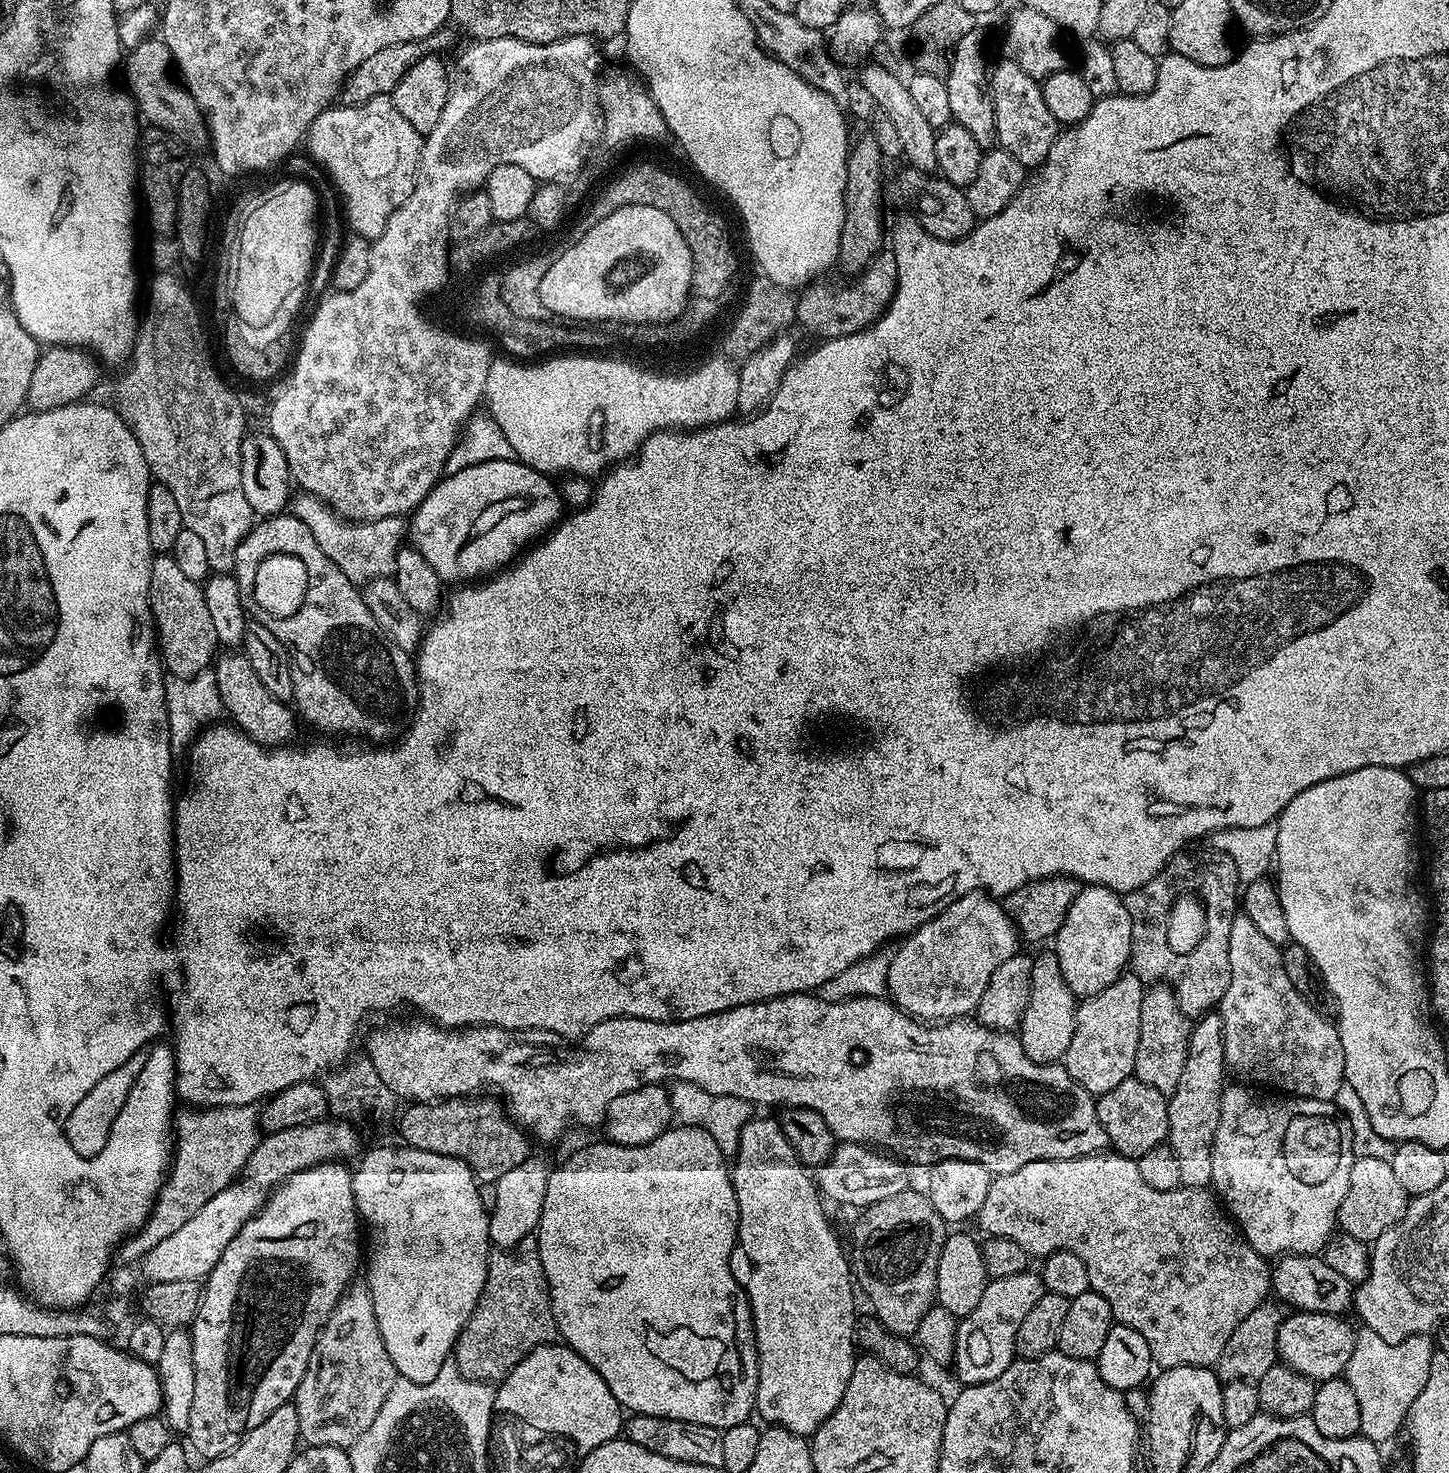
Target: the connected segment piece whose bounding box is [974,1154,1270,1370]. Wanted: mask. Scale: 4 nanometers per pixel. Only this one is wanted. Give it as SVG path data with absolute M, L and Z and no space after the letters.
M1097 1154L1095 1156L1079 1156L1078 1158L1062 1158L1061 1160L1039 1160L1038 1162L1028 1162L1026 1166L1022 1166L1019 1170L1014 1170L1010 1174L1002 1174L996 1176L992 1181L990 1190L986 1193L986 1202L982 1202L982 1210L974 1217L975 1223L980 1223L980 1228L984 1234L988 1236L1001 1236L1002 1238L1010 1238L1010 1242L1018 1242L1018 1246L1022 1246L1022 1250L1028 1252L1029 1257L1047 1258L1054 1255L1055 1252L1069 1251L1070 1254L1076 1254L1086 1266L1089 1275L1089 1286L1091 1291L1102 1294L1102 1298L1106 1298L1110 1302L1110 1310L1112 1311L1112 1319L1117 1324L1125 1324L1130 1326L1130 1330L1138 1330L1138 1334L1142 1334L1142 1338L1146 1338L1146 1346L1150 1346L1150 1354L1152 1355L1153 1365L1157 1369L1163 1370L1173 1368L1174 1366L1198 1366L1206 1368L1215 1365L1216 1359L1222 1354L1222 1350L1226 1350L1226 1342L1230 1342L1230 1334L1234 1334L1234 1326L1238 1326L1238 1322L1242 1322L1242 1318L1246 1318L1246 1314L1250 1314L1250 1310L1254 1310L1258 1305L1265 1303L1270 1296L1270 1264L1265 1257L1260 1256L1254 1250L1254 1246L1250 1246L1250 1242L1240 1233L1236 1227L1236 1221L1228 1215L1227 1211L1222 1207L1221 1201L1208 1188L1186 1188L1178 1187L1174 1190L1153 1190L1152 1187L1146 1186L1146 1182L1142 1182L1142 1174L1138 1174L1138 1166L1136 1160L1130 1156L1121 1156L1119 1154Z

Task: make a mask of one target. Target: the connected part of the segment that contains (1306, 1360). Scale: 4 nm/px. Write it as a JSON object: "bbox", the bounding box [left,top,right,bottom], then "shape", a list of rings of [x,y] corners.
{"bbox":[1276,1311,1356,1382],"shape":[[[1293,1311],[1285,1315],[1276,1332],[1277,1357],[1288,1367],[1298,1370],[1298,1374],[1317,1382],[1343,1377],[1350,1354],[1354,1354],[1356,1341],[1356,1332],[1346,1321],[1338,1316],[1317,1312]]]}

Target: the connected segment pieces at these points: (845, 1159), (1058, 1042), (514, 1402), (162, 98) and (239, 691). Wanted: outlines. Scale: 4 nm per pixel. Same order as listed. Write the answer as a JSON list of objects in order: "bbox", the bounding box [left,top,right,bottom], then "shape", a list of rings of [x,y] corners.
[{"bbox":[815,1143,909,1210],"shape":[[[837,1143],[832,1150],[832,1157],[825,1164],[815,1169],[816,1187],[825,1201],[833,1200],[836,1204],[849,1204],[855,1210],[863,1210],[874,1202],[885,1198],[894,1198],[894,1194],[909,1191],[907,1163],[893,1158],[880,1150],[862,1144]]]},{"bbox":[1018,951,1077,1064],"shape":[[[1055,951],[1035,953],[1030,970],[1030,1002],[1026,1002],[1018,1029],[1022,1050],[1026,1050],[1031,1060],[1039,1064],[1063,1061],[1066,1046],[1070,1046],[1070,1038],[1074,1038],[1077,1003],[1077,996],[1066,986],[1066,978],[1062,978],[1062,966],[1058,966]]]},{"bbox":[496,1342,622,1452],"shape":[[[563,1342],[543,1344],[530,1350],[530,1354],[526,1354],[526,1358],[522,1358],[522,1362],[518,1362],[518,1366],[514,1366],[514,1370],[510,1370],[510,1374],[499,1381],[496,1397],[500,1400],[500,1408],[508,1408],[508,1412],[520,1412],[524,1420],[532,1420],[532,1424],[540,1424],[540,1428],[568,1432],[568,1436],[576,1436],[576,1440],[580,1440],[580,1444],[592,1452],[598,1446],[617,1439],[622,1432],[622,1409],[614,1394],[610,1394],[610,1386],[606,1386],[602,1374],[598,1374],[598,1370],[594,1370],[586,1358]]]},{"bbox":[122,38,210,149],"shape":[[[147,38],[127,49],[122,60],[122,80],[126,85],[126,91],[131,96],[132,103],[136,105],[137,113],[143,119],[145,116],[151,127],[161,128],[189,149],[207,149],[210,137],[208,126],[204,123],[204,115],[200,113],[200,108],[183,83],[179,79],[171,80],[167,76],[168,64],[170,68],[172,63],[172,51],[162,38]]]},{"bbox":[211,651,297,748],"shape":[[[221,651],[211,671],[217,679],[223,711],[235,727],[248,735],[256,744],[261,744],[263,748],[278,748],[291,741],[288,739],[296,732],[297,713],[285,701],[274,698],[274,694],[266,690],[266,686],[262,686],[262,678],[258,678],[254,666],[250,666],[243,651]]]}]

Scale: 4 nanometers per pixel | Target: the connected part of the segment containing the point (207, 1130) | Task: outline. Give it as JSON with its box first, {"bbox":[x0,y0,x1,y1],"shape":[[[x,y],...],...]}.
{"bbox":[118,1107,262,1264],"shape":[[[220,1107],[184,1110],[175,1117],[174,1120],[174,1151],[170,1162],[169,1171],[165,1177],[163,1186],[160,1188],[159,1194],[156,1196],[156,1201],[152,1205],[152,1212],[148,1216],[148,1220],[143,1227],[132,1237],[121,1243],[118,1254],[123,1258],[121,1260],[126,1264],[139,1263],[146,1253],[158,1246],[159,1242],[165,1240],[174,1234],[175,1231],[183,1225],[190,1222],[206,1202],[210,1198],[214,1198],[215,1194],[220,1193],[223,1189],[228,1188],[228,1185],[233,1183],[243,1171],[246,1162],[250,1155],[260,1145],[262,1139],[262,1129],[260,1126],[260,1111],[259,1109],[251,1109],[250,1128],[244,1128],[248,1124],[248,1120],[244,1117],[245,1111],[238,1107]]]}

